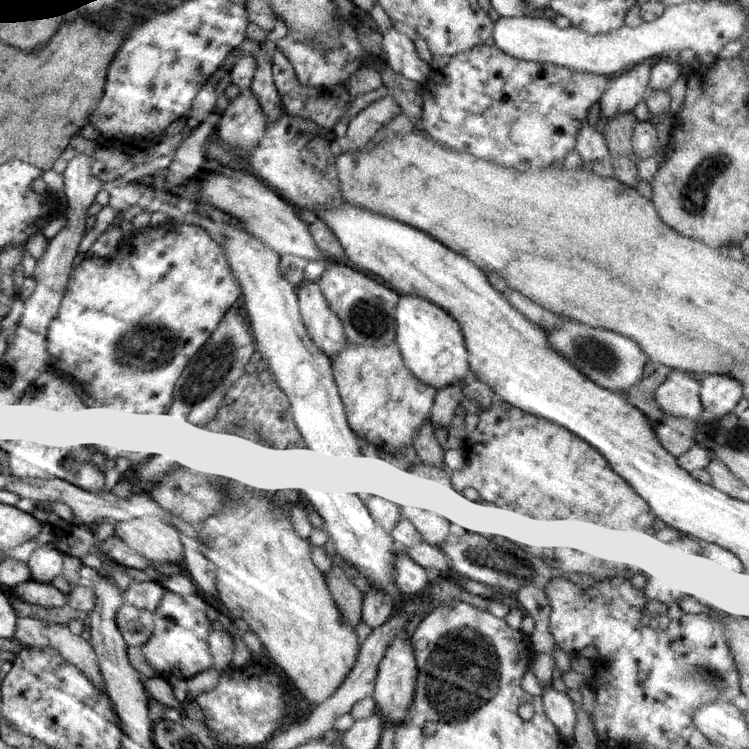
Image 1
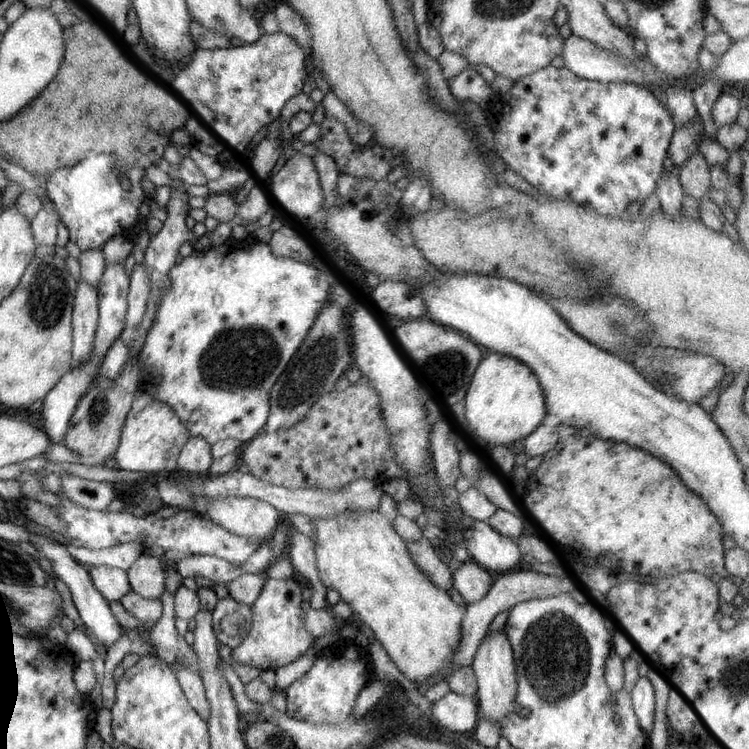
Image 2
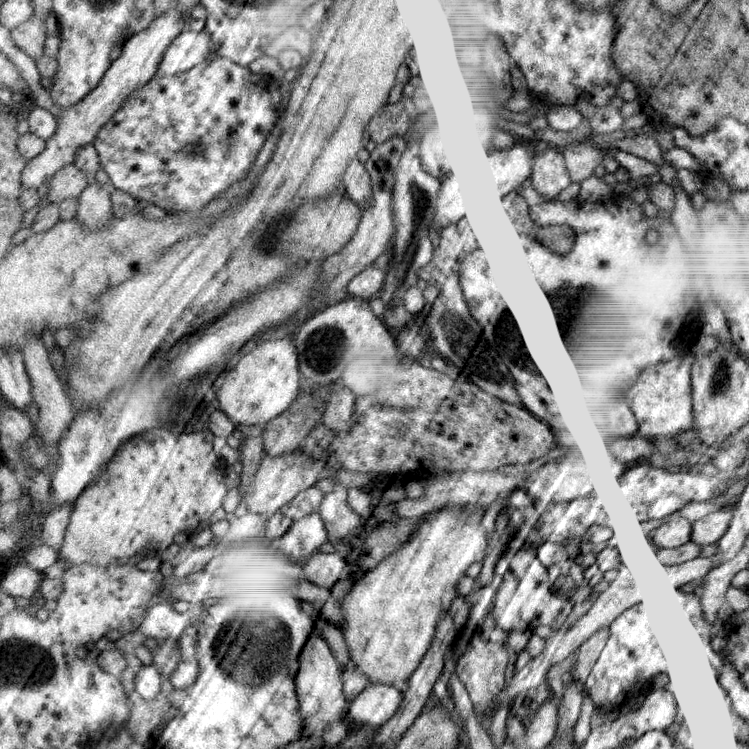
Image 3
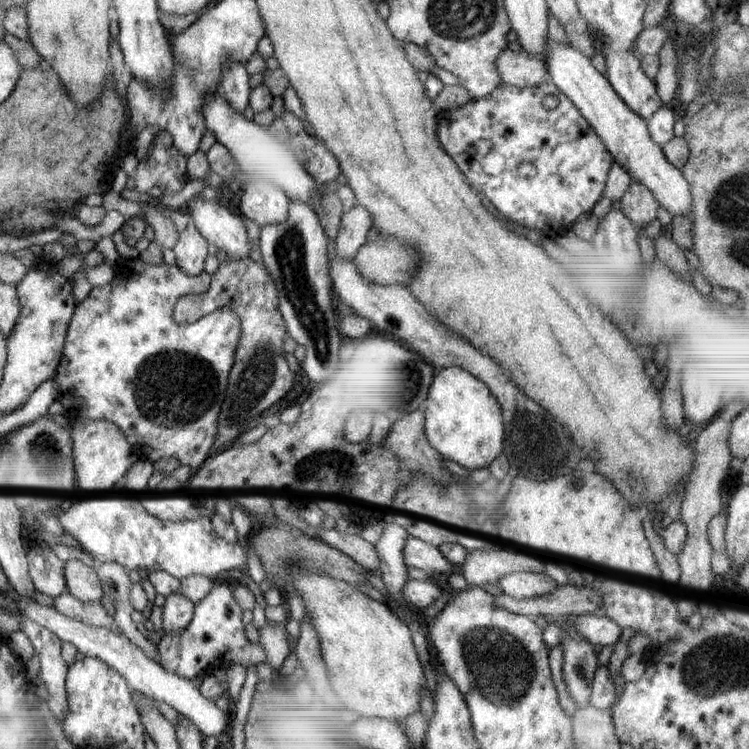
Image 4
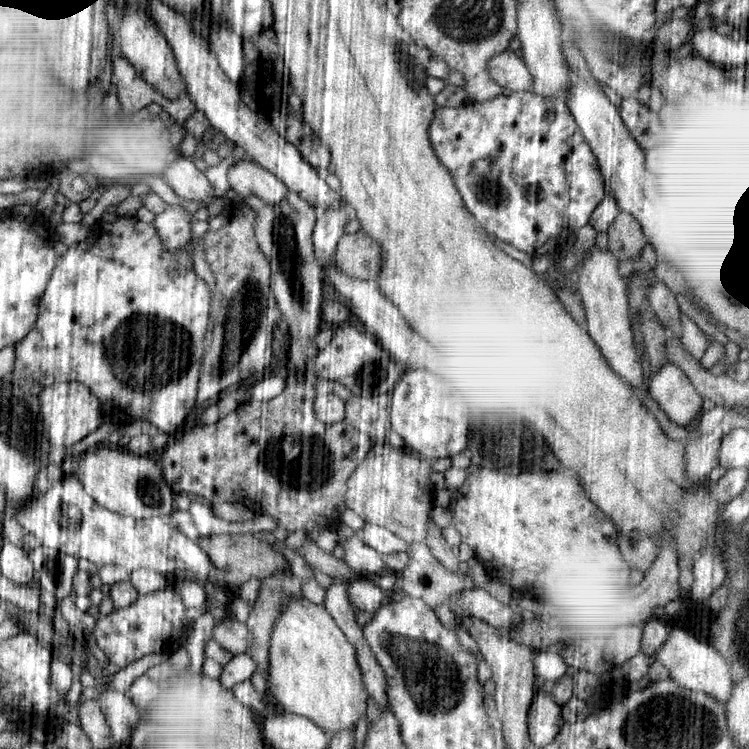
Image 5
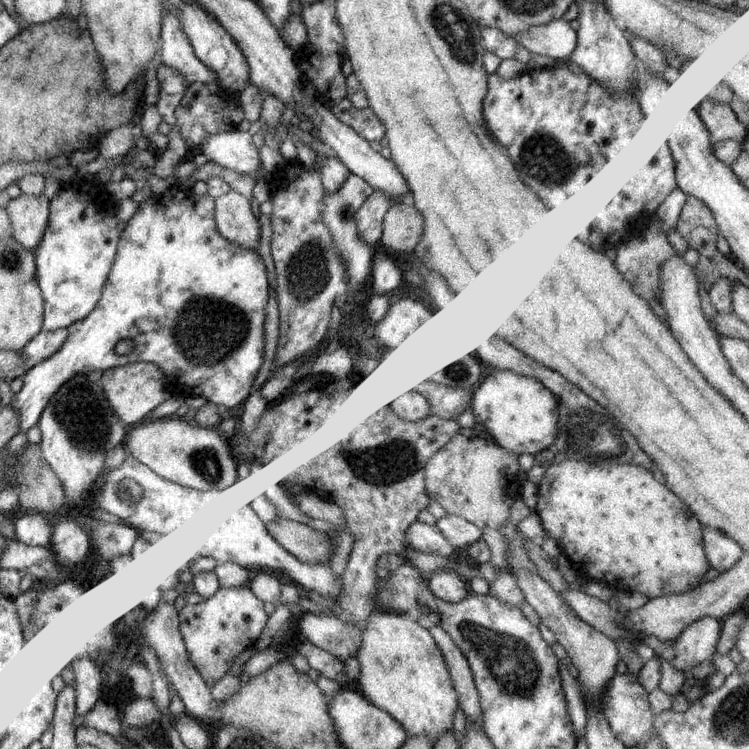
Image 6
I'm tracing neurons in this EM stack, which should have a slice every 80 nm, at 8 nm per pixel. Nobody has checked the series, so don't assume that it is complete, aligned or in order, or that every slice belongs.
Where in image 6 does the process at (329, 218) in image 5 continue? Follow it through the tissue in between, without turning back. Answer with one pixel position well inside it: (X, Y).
(370, 218)

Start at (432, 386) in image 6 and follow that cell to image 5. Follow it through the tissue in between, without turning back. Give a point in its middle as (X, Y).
(371, 415)

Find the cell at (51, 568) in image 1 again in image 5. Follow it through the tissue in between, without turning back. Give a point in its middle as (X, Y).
(14, 564)

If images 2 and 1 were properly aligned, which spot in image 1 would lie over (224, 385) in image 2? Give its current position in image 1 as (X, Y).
(131, 371)

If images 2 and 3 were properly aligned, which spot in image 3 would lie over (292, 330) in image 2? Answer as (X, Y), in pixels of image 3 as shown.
(484, 320)

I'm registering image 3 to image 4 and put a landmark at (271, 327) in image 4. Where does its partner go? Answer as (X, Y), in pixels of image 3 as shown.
(437, 275)

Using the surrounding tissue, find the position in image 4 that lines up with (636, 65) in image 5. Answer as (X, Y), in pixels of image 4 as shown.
(626, 39)

